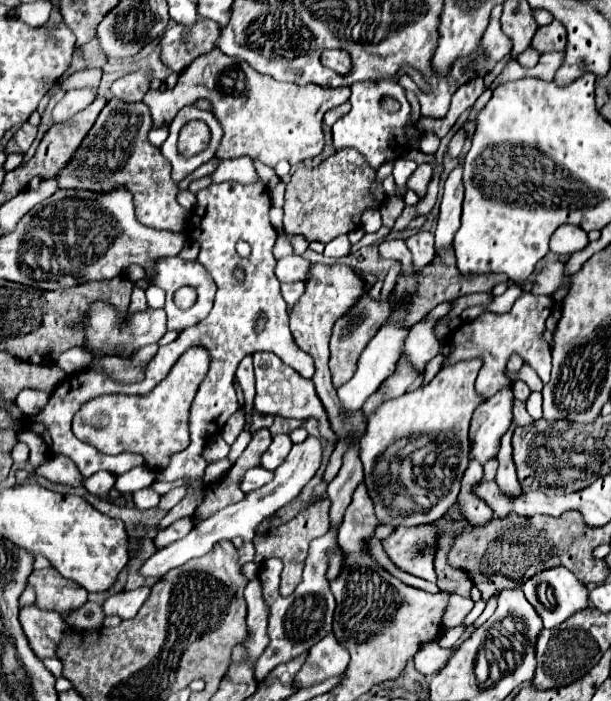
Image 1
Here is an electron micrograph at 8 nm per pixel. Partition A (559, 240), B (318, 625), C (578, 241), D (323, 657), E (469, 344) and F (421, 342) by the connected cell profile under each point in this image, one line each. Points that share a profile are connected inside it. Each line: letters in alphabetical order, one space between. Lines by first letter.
A C
B
D
E
F

